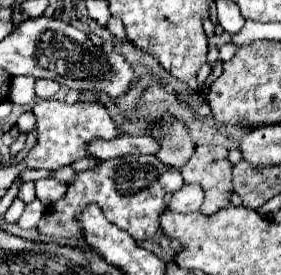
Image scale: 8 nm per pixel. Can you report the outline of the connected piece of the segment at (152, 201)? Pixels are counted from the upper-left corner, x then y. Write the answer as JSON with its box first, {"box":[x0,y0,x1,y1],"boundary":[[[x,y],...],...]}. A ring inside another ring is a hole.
{"box":[38,154,184,242],"boundary":[[[140,154],[140,156],[124,156],[124,158],[106,160],[94,170],[78,172],[74,184],[68,186],[66,196],[46,210],[46,214],[38,222],[38,230],[46,236],[78,238],[78,234],[70,234],[70,222],[74,222],[74,216],[78,214],[80,208],[88,206],[90,202],[96,202],[112,224],[126,230],[134,240],[140,242],[156,234],[156,230],[160,228],[158,216],[166,208],[164,196],[168,192],[180,190],[182,184],[184,180],[180,172],[176,168],[168,168],[156,156]]]}

